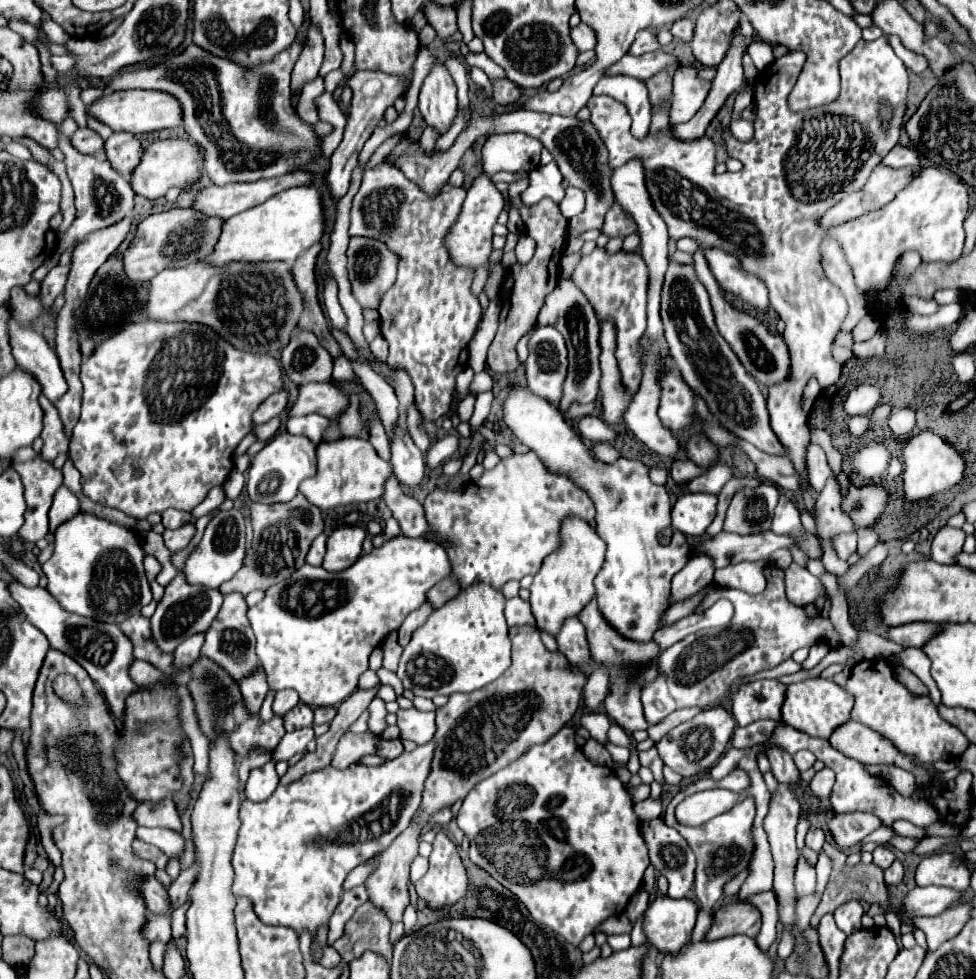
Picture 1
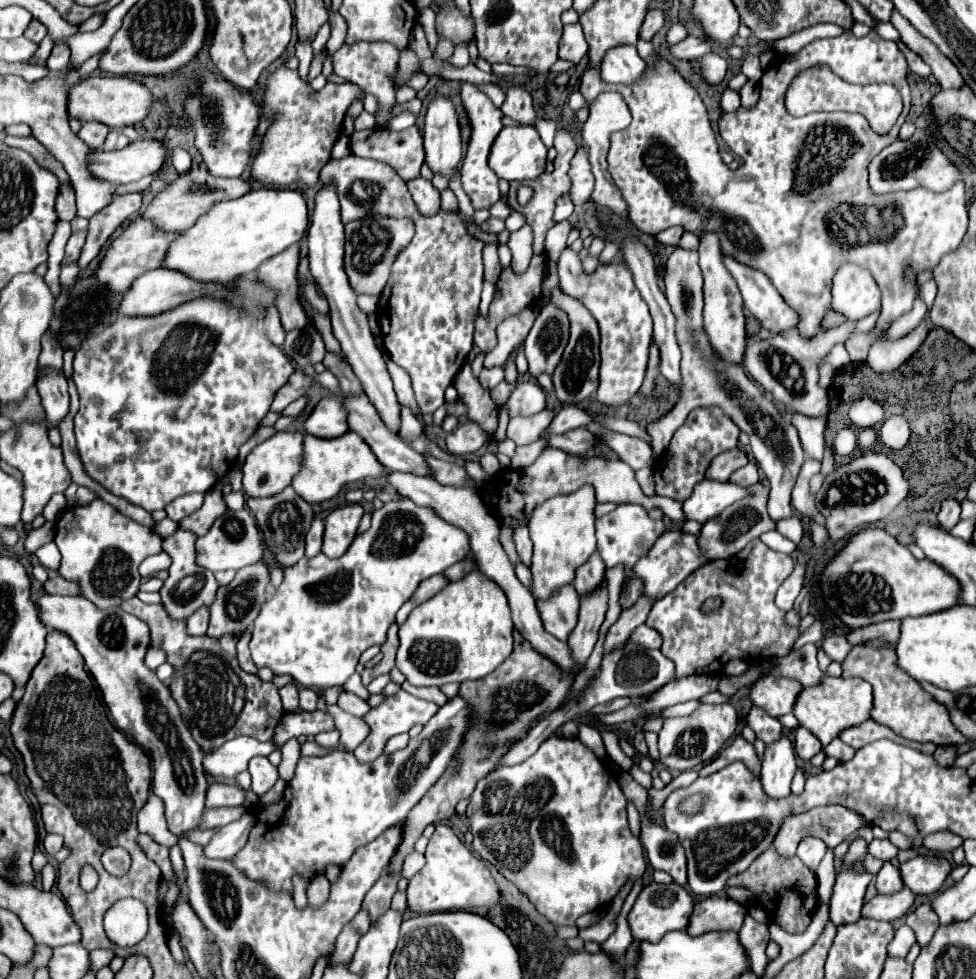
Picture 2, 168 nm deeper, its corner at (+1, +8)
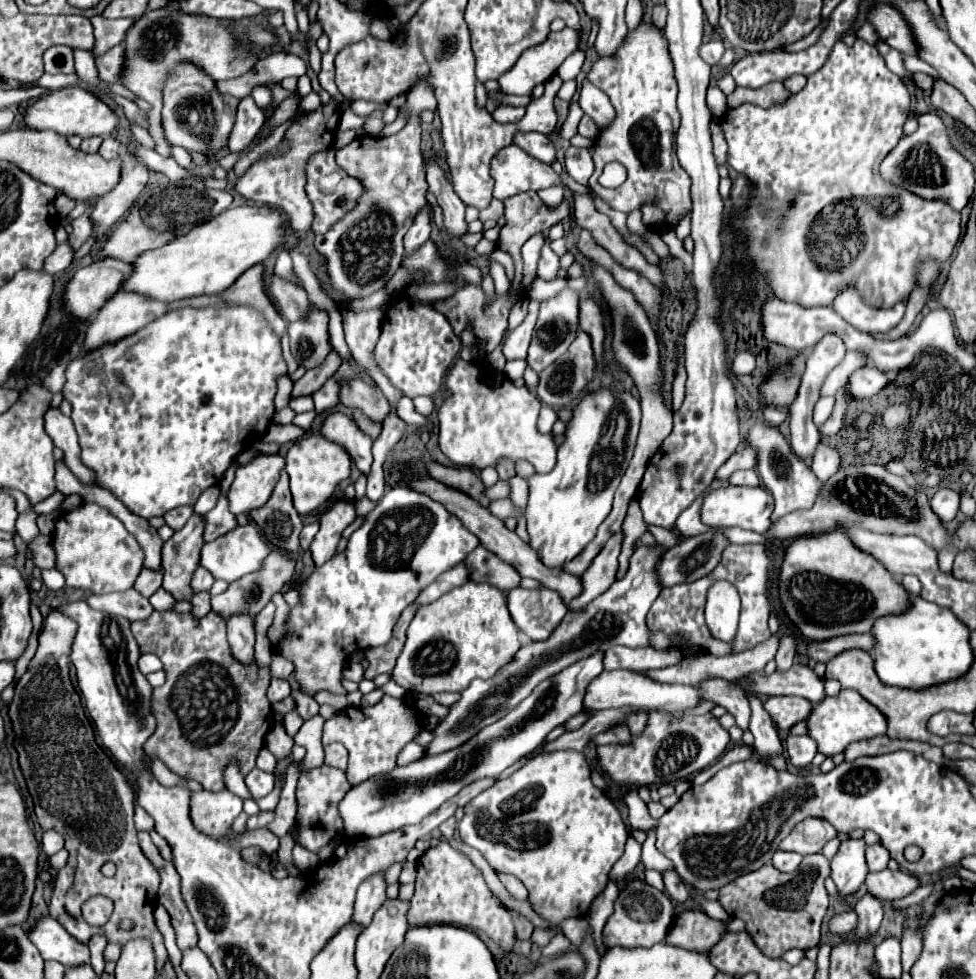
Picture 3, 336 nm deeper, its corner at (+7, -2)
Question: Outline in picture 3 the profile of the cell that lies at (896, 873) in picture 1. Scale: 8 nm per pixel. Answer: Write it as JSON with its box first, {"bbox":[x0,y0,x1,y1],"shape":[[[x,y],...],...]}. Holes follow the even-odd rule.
{"bbox":[855,894,883,938],"shape":[[[863,894],[857,904],[855,904],[855,912],[859,914],[861,922],[859,922],[859,928],[855,930],[857,938],[865,938],[865,936],[873,936],[881,924],[881,918],[883,918],[883,904],[877,896],[873,894]]]}

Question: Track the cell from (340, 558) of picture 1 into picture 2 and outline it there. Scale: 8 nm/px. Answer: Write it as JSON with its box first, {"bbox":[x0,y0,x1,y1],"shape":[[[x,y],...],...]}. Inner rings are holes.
{"bbox":[321,504,363,558],"shape":[[[345,504],[335,508],[325,518],[325,534],[323,534],[321,552],[327,558],[341,558],[347,552],[347,548],[351,546],[357,534],[361,516],[363,516],[361,504]]]}

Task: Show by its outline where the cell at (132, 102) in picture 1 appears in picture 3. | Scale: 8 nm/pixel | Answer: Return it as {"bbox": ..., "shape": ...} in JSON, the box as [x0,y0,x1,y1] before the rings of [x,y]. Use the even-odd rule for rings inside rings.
{"bbox":[25,86,119,138],"shape":[[[67,86],[67,88],[45,94],[33,106],[29,106],[27,114],[25,114],[25,122],[29,128],[53,130],[63,136],[79,134],[81,138],[85,138],[85,136],[107,138],[119,126],[119,116],[115,114],[115,110],[111,106],[101,102],[93,92],[85,90],[83,86]]]}

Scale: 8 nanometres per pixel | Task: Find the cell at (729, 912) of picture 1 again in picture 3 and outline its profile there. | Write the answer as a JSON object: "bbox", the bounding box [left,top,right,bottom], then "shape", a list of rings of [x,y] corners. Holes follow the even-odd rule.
{"bbox":[665,910,727,952],"shape":[[[687,910],[675,918],[673,930],[665,940],[687,950],[709,952],[725,932],[727,928],[721,920],[709,918],[703,910]]]}

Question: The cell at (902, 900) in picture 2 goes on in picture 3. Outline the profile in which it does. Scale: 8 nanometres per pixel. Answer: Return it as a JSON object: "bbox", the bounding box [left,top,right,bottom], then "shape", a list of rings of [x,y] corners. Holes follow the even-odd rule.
{"bbox":[829,910,857,934],"shape":[[[849,910],[845,914],[837,914],[829,920],[829,930],[835,932],[835,934],[851,934],[855,928],[857,928],[857,912],[855,910]]]}

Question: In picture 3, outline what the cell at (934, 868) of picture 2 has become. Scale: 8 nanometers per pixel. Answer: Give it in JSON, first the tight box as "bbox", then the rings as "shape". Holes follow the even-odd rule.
{"bbox":[865,870,919,900],"shape":[[[881,870],[881,872],[869,872],[865,880],[867,892],[877,894],[881,900],[899,900],[909,896],[915,888],[919,888],[919,878],[905,872],[905,870]]]}

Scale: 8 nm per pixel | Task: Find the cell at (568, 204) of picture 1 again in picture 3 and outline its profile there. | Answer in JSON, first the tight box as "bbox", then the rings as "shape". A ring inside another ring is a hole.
{"bbox":[565,146,593,186],"shape":[[[569,146],[565,150],[565,170],[567,174],[587,186],[591,174],[593,174],[593,160],[591,160],[591,152],[587,148],[577,148],[577,146]]]}

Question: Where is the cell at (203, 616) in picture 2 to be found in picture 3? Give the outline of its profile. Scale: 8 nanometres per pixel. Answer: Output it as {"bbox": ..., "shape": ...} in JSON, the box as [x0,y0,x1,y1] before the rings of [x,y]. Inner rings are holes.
{"bbox":[191,592,211,620],"shape":[[[197,592],[197,594],[191,598],[191,604],[193,604],[191,614],[193,614],[193,618],[201,620],[203,616],[207,616],[207,614],[211,612],[209,598],[211,598],[211,596],[209,596],[209,592]]]}

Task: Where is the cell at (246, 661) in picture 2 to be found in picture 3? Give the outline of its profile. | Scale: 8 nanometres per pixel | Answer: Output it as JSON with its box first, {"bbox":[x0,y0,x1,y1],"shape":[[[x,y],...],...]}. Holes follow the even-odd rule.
{"bbox":[227,614,255,664],"shape":[[[245,614],[231,618],[227,622],[227,636],[229,646],[233,652],[233,658],[241,664],[253,662],[253,644],[255,644],[255,632],[253,632],[253,620],[245,618]]]}

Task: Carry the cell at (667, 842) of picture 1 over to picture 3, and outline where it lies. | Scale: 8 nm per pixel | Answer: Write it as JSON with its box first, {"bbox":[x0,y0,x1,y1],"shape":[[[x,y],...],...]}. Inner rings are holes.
{"bbox":[663,870,689,902],"shape":[[[665,870],[663,872],[663,882],[665,882],[665,892],[675,902],[685,902],[689,898],[689,888],[681,882],[681,878],[677,876],[675,870]]]}

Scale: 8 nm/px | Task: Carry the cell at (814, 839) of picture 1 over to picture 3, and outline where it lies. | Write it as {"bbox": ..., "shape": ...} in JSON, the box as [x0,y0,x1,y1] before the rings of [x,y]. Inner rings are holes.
{"bbox":[773,850,803,872],"shape":[[[779,850],[779,852],[773,856],[773,866],[775,866],[777,870],[781,870],[781,872],[793,872],[793,870],[799,868],[801,860],[803,860],[803,856],[797,854],[797,852],[781,852],[781,850]]]}

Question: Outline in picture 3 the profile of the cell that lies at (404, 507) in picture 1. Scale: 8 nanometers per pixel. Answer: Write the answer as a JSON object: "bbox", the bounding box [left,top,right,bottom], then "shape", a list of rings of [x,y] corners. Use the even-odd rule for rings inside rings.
{"bbox":[393,582,519,692],"shape":[[[465,582],[417,610],[393,680],[407,692],[461,692],[475,678],[491,678],[519,648],[519,630],[507,610],[505,594],[491,584]]]}

